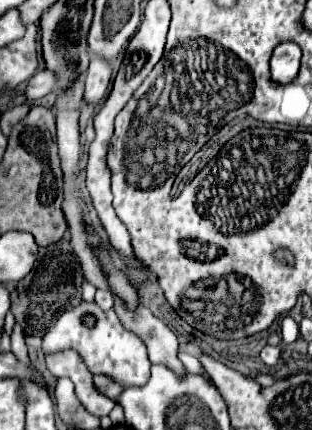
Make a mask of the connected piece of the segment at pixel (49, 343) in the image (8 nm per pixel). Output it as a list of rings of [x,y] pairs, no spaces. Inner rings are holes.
[[[85,302],[67,312],[62,312],[56,319],[57,322],[53,322],[54,325],[49,326],[47,334],[43,336],[43,352],[59,352],[65,348],[73,348],[83,356],[85,364],[89,366],[89,370],[93,374],[113,376],[115,380],[123,382],[125,388],[139,386],[149,380],[151,362],[147,358],[145,344],[135,334],[131,334],[129,330],[125,330],[121,326],[121,322],[113,310],[103,312],[97,304]],[[87,314],[95,316],[95,326],[85,326],[83,318]]]

